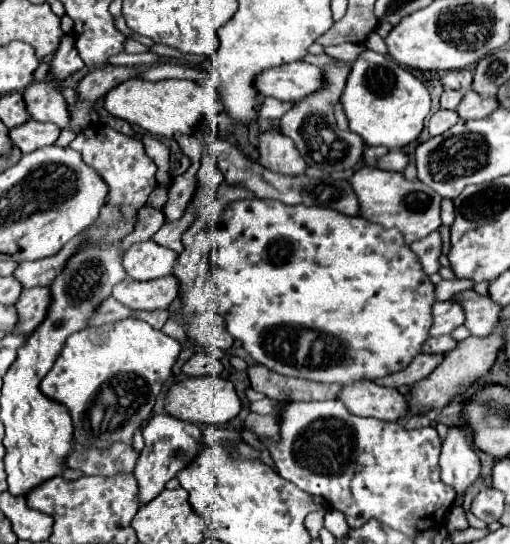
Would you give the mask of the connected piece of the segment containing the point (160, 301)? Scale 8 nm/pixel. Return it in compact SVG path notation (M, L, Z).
M164 276L156 280L124 280L114 286L112 296L132 310L166 310L178 296L176 276Z

